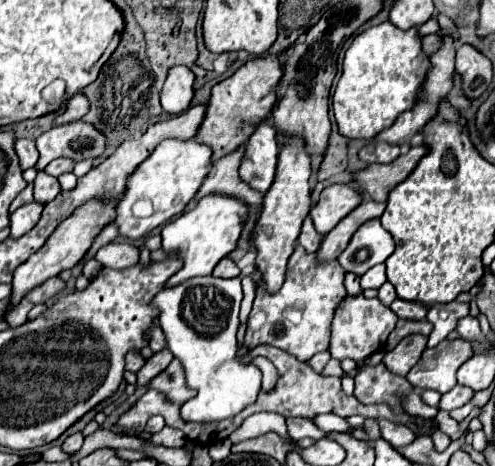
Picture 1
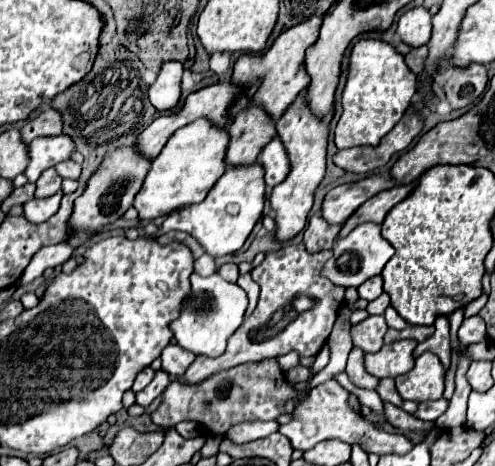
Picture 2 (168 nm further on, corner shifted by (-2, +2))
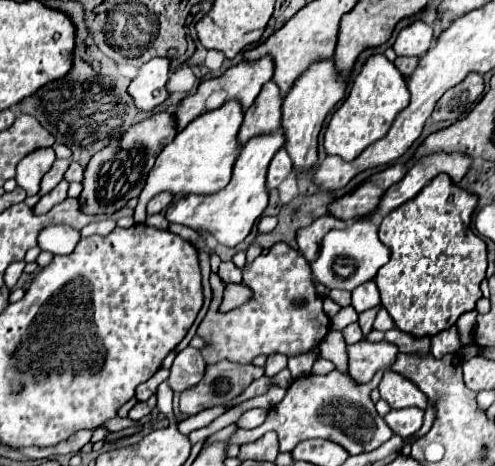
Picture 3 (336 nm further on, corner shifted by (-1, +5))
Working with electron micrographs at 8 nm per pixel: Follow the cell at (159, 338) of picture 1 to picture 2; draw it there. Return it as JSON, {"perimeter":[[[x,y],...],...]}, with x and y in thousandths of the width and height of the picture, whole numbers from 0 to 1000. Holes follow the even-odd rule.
{"perimeter":[[[343,734],[331,751],[327,751],[327,790],[343,803],[343,811],[352,815],[356,803],[372,803],[372,794],[388,781],[388,768],[396,768],[392,760],[380,760],[380,751],[364,747],[360,738]]]}

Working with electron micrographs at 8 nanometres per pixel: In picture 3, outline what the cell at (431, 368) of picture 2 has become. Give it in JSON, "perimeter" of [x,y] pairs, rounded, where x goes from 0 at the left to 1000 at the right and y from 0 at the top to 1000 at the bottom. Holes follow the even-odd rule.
{"perimeter":[[[778,796],[774,818],[766,822],[766,843],[770,856],[786,865],[790,878],[818,878],[818,873],[842,873],[842,878],[863,878],[863,856],[859,848],[814,805]]]}

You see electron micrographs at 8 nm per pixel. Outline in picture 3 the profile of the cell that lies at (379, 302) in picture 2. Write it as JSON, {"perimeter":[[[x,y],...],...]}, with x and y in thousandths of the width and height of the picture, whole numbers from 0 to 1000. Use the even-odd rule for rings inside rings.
{"perimeter":[[[758,659],[758,663],[749,663],[749,667],[737,667],[737,672],[729,672],[725,676],[725,702],[729,702],[729,710],[733,710],[733,727],[749,715],[749,697],[754,697],[754,685],[758,685],[758,667],[762,667],[766,659]]]}

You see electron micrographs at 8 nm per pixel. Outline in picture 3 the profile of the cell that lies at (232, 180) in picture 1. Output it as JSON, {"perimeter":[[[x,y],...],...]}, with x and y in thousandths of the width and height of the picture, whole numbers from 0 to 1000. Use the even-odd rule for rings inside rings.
{"perimeter":[[[552,174],[535,178],[515,221],[495,238],[495,260],[483,281],[483,307],[495,311],[507,294],[543,285],[568,273],[568,221],[572,208]]]}

